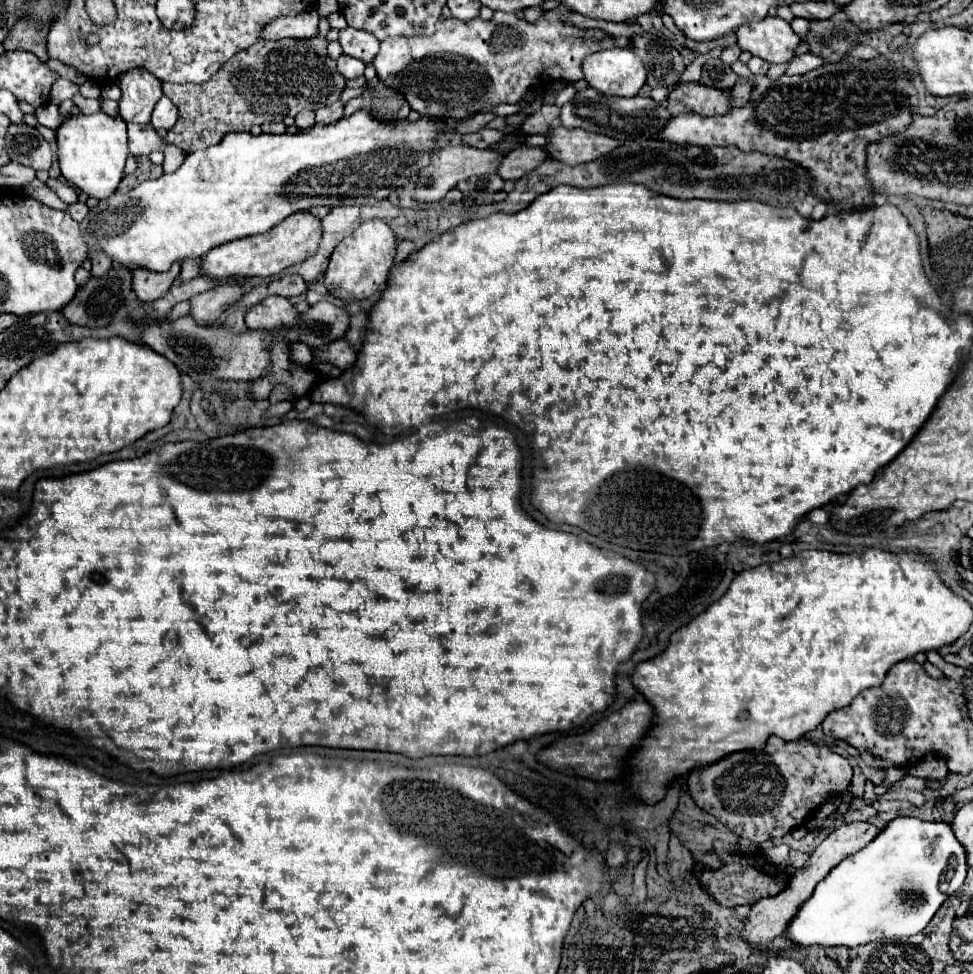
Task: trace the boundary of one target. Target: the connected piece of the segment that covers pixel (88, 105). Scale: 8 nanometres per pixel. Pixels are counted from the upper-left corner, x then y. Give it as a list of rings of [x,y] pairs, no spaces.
[[[80,94],[74,96],[74,104],[80,108],[80,112],[84,114],[92,114],[92,112],[98,112],[100,110],[100,104],[98,100],[88,100],[88,98],[82,98]]]

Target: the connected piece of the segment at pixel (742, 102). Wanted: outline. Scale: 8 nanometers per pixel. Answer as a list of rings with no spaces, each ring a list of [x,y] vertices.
[[[738,78],[738,84],[728,90],[728,94],[732,96],[732,104],[734,106],[746,106],[746,102],[750,100],[750,92],[754,90],[754,82],[752,80],[744,80],[744,78]]]

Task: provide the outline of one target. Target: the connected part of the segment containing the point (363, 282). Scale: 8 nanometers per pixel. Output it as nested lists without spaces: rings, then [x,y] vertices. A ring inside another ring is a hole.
[[[372,218],[362,222],[350,236],[346,236],[338,248],[334,248],[332,256],[330,256],[330,264],[328,270],[324,274],[324,284],[328,288],[328,292],[342,300],[342,302],[350,302],[350,300],[364,300],[374,296],[376,292],[380,294],[386,286],[386,278],[388,272],[394,264],[394,256],[396,256],[396,236],[392,232],[392,228],[380,220],[380,218]]]

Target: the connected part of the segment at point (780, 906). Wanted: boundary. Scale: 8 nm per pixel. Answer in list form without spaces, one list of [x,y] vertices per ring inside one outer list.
[[[852,822],[852,824],[842,824],[840,828],[836,828],[832,834],[828,834],[828,838],[816,848],[816,852],[808,858],[806,866],[802,870],[796,870],[790,884],[772,898],[764,898],[760,902],[756,902],[750,910],[750,918],[744,924],[744,930],[740,932],[740,936],[750,942],[750,946],[762,946],[766,942],[770,942],[772,938],[776,938],[778,934],[782,934],[786,930],[786,926],[790,924],[790,920],[796,916],[796,912],[800,910],[800,906],[806,902],[806,898],[814,892],[816,884],[820,880],[824,880],[828,876],[828,872],[840,864],[846,856],[856,854],[858,850],[862,850],[862,846],[866,846],[868,842],[874,840],[874,836],[880,830],[876,826],[872,826],[870,822]]]

